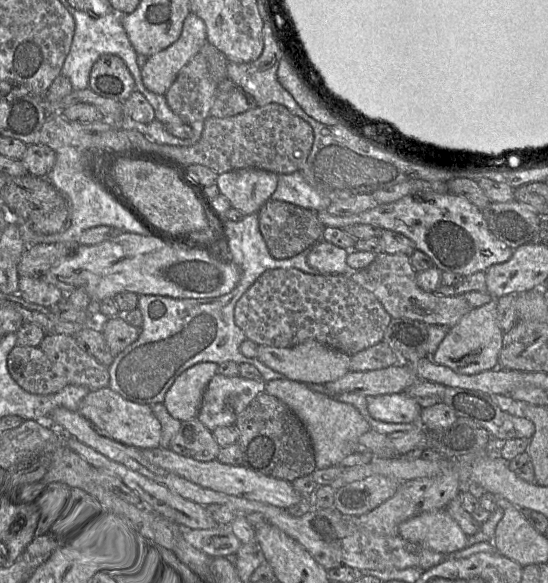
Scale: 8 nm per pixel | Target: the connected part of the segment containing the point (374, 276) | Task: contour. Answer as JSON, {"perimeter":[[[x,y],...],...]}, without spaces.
{"perimeter":[[[380,253],[366,268],[349,272],[348,277],[358,286],[370,292],[393,319],[410,319],[427,325],[455,326],[472,307],[464,296],[440,296],[421,290],[416,282],[417,272],[404,254]]]}

